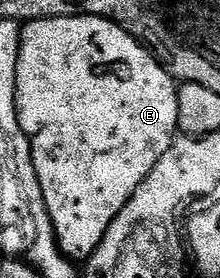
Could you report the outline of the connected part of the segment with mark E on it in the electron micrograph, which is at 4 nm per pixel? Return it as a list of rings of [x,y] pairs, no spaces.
[[[56,17],[41,19],[25,24],[21,28],[18,40],[18,64],[16,65],[16,110],[20,129],[30,138],[30,152],[36,169],[36,177],[40,181],[40,189],[44,193],[44,205],[48,205],[48,213],[52,217],[54,235],[58,238],[58,248],[71,261],[85,261],[90,254],[104,241],[104,233],[112,221],[128,205],[132,193],[152,173],[156,161],[164,157],[164,153],[172,145],[179,134],[178,129],[178,88],[179,84],[165,69],[158,64],[158,58],[146,48],[136,37],[132,37],[120,25],[108,21],[104,17]]]

